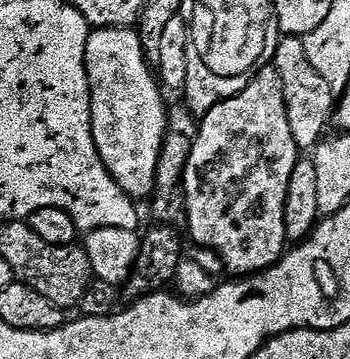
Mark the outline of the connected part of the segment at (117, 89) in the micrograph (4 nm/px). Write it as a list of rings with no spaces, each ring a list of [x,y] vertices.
[[[102,26],[90,29],[85,53],[85,67],[91,92],[91,128],[95,148],[107,172],[113,177],[115,184],[123,188],[128,198],[148,199],[153,192],[155,168],[159,164],[159,152],[165,135],[167,102],[161,99],[162,87],[145,59],[140,33],[127,26]]]

